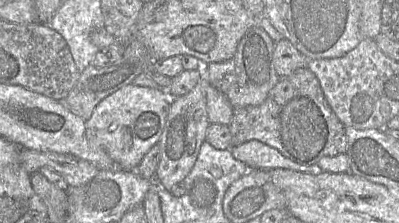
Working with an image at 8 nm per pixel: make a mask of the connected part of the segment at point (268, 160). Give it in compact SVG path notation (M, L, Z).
M251 140L230 150L233 157L249 169L288 169L301 173L318 175L322 169L315 165L301 165L284 157L278 150L260 141Z

